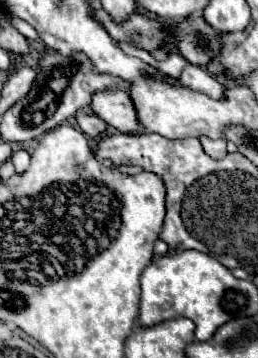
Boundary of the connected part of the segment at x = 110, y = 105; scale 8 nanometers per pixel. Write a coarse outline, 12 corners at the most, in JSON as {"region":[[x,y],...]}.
{"region":[[127,90],[97,92],[91,108],[119,132],[141,128]]}

